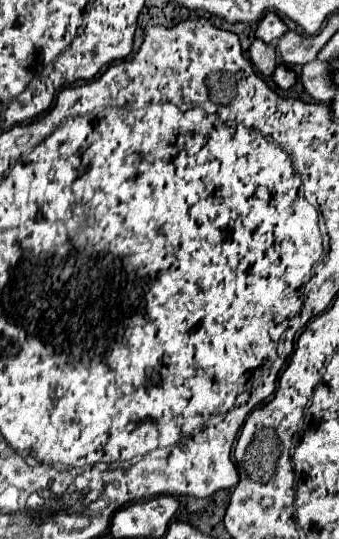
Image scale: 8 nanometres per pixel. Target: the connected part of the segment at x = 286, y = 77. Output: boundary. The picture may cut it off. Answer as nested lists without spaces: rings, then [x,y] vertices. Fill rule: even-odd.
[[[279,64],[277,66],[277,70],[275,70],[275,74],[273,74],[273,80],[275,80],[275,84],[279,86],[279,88],[291,88],[291,86],[295,86],[295,82],[297,82],[297,74],[293,72],[293,68],[291,66],[287,66],[287,64]]]

